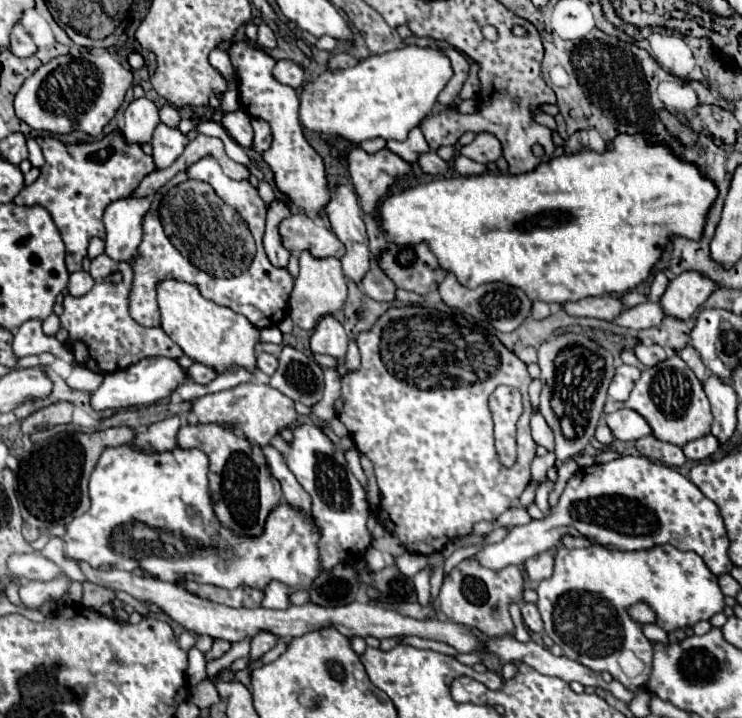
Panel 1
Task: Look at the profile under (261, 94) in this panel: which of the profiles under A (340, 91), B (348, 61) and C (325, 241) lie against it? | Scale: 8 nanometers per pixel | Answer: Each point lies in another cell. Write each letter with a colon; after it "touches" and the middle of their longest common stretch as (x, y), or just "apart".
A: touches (298, 110)
B: apart
C: touches (308, 215)

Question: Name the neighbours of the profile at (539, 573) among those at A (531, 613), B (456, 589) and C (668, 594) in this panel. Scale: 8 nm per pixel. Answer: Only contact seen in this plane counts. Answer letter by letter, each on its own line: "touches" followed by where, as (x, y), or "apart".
A: apart
B: touches (524, 573)
C: touches (553, 569)

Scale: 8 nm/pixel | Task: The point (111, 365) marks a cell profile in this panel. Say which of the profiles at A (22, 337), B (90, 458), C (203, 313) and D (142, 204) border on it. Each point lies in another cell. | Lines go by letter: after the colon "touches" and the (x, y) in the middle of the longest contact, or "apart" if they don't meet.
A: touches (70, 353)
B: apart
C: touches (172, 340)
D: touches (114, 258)

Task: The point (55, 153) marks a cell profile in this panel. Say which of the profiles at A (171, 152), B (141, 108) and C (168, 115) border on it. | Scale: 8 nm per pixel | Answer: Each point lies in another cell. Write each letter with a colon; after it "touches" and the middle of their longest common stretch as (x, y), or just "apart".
A: touches (153, 161)
B: touches (126, 140)
C: apart

